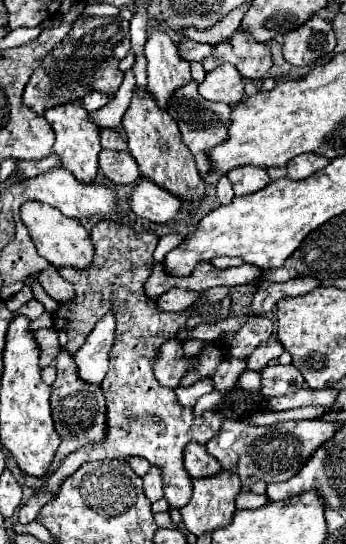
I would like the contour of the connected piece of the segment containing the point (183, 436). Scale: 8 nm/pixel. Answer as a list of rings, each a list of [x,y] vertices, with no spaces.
[[[100,220],[92,232],[90,232],[92,244],[94,244],[94,260],[88,268],[84,270],[76,270],[76,268],[58,268],[58,272],[62,274],[62,278],[66,278],[68,282],[74,282],[76,288],[76,298],[72,300],[72,304],[62,304],[60,310],[54,314],[54,330],[60,334],[60,344],[64,350],[68,352],[76,352],[82,342],[84,342],[84,334],[90,332],[90,328],[78,328],[78,326],[94,326],[104,312],[114,310],[116,314],[116,340],[114,346],[110,350],[110,368],[108,374],[102,382],[102,390],[106,396],[106,406],[108,406],[108,436],[104,440],[104,444],[88,444],[84,448],[80,448],[78,452],[70,454],[62,466],[48,478],[48,482],[42,486],[42,490],[50,490],[50,492],[58,492],[60,484],[74,474],[84,462],[90,460],[104,460],[104,458],[124,458],[124,456],[144,456],[150,464],[156,464],[162,468],[162,480],[164,480],[164,494],[170,496],[170,510],[180,510],[182,506],[186,506],[188,498],[192,496],[192,478],[190,474],[184,470],[184,446],[188,446],[190,442],[198,442],[198,444],[206,444],[208,440],[214,438],[214,434],[220,430],[222,420],[224,418],[242,418],[258,408],[262,408],[264,398],[262,396],[254,396],[246,390],[232,390],[224,396],[222,404],[216,410],[204,412],[200,418],[192,414],[192,408],[182,408],[176,402],[174,390],[164,388],[158,384],[158,380],[152,374],[150,368],[150,360],[156,356],[156,348],[174,338],[176,330],[182,328],[190,316],[190,312],[158,312],[154,308],[154,300],[148,300],[144,294],[144,284],[148,280],[148,274],[154,266],[154,258],[152,252],[158,244],[158,236],[152,232],[134,232],[130,226],[124,224],[116,224],[116,222],[108,222],[108,220]]]

